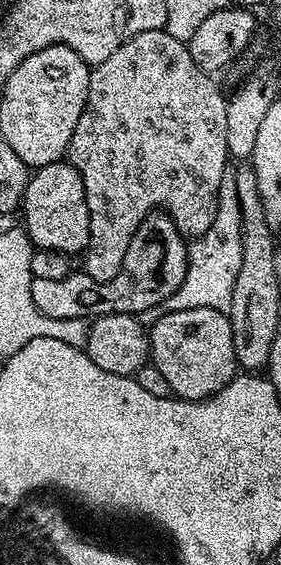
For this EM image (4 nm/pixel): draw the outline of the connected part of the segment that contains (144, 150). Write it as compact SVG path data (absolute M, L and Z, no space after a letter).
M167 29L138 32L138 36L126 40L126 44L122 44L122 48L118 48L118 52L106 56L106 60L102 60L102 64L91 67L90 88L86 96L86 104L82 108L82 116L78 116L74 136L70 136L66 158L74 168L78 168L78 172L82 176L82 188L86 188L90 236L88 237L88 248L82 254L82 259L84 258L82 270L93 283L109 282L114 280L114 276L118 276L118 268L122 268L122 256L126 256L126 248L130 248L130 240L134 236L138 224L142 224L142 220L148 214L161 210L170 215L181 234L192 240L199 238L201 234L206 232L206 228L210 228L210 224L214 224L218 188L226 181L224 169L227 168L228 162L230 163L228 145L226 144L226 108L229 99L223 96L219 88L216 87L216 81L217 79L213 75L207 74L205 70L198 68L198 64L194 64L194 59L191 58L188 51L187 41L183 38L170 36Z

